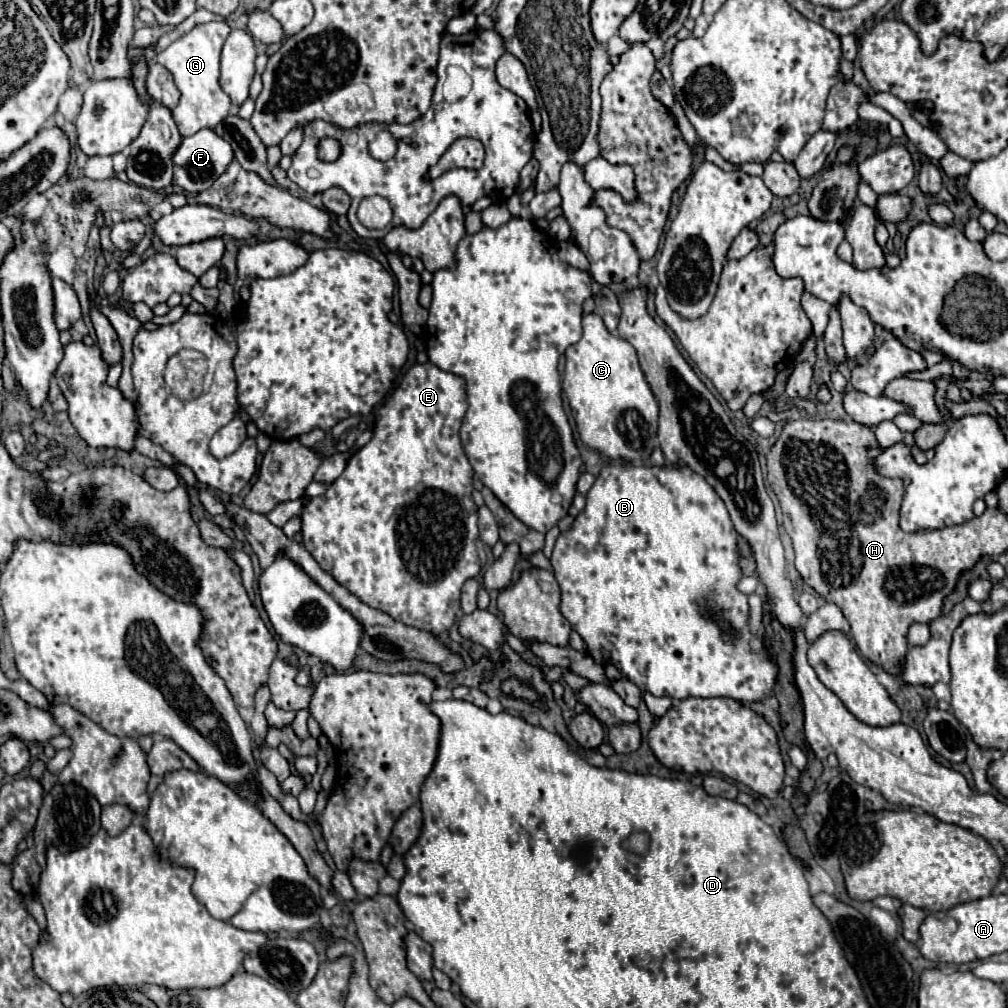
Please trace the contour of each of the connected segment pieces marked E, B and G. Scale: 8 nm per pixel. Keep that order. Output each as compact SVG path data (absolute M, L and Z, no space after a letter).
M433 363L425 365L413 365L401 385L393 391L393 395L383 403L383 407L377 411L375 417L375 435L373 439L361 447L347 463L345 471L335 479L329 489L321 497L313 497L305 503L303 513L301 513L301 535L303 535L303 545L305 549L313 555L313 559L321 565L323 571L331 573L337 583L347 587L353 595L357 595L363 603L367 603L373 609L385 611L391 615L395 621L401 621L409 627L417 627L421 631L429 631L431 635L447 635L449 629L453 627L457 615L459 615L459 597L461 597L461 587L467 579L477 577L481 567L485 565L485 545L479 539L477 531L477 505L471 499L473 491L473 467L469 459L465 457L461 439L459 439L459 427L463 421L463 415L467 411L467 393L465 393L465 381L453 373L441 371Z
M609 463L609 465L605 465L603 469L601 469L601 473L597 475L597 479L595 479L595 483L593 483L593 487L589 489L589 493L587 493L587 497L585 497L587 501L585 501L585 507L583 507L583 511L575 517L575 521L571 523L571 527L569 527L569 531L565 531L565 533L561 533L559 537L557 537L557 543L555 543L555 549L553 549L553 555L551 555L551 567L553 567L553 575L555 575L555 579L557 579L557 583L559 583L559 589L561 589L561 605L559 605L559 611L561 611L561 615L571 623L571 627L583 637L583 641L585 641L585 645L587 645L587 653L595 659L595 661L599 661L599 663L611 663L611 665L615 665L629 681L633 681L641 691L645 689L645 691L649 691L649 693L653 693L653 695L657 695L657 697L671 697L671 699L685 699L685 697L731 697L733 695L733 691L743 683L743 681L747 681L749 677L753 677L753 675L771 675L771 669L775 667L778 672L777 665L771 657L769 657L769 653L767 651L753 651L751 649L751 641L757 637L757 635L753 635L751 633L751 629L749 629L749 603L747 603L747 595L743 595L739 589L737 589L737 581L743 577L743 571L741 571L741 565L739 565L739 561L741 561L741 555L739 555L739 547L737 547L737 531L735 531L735 527L733 527L733 523L731 523L731 519L729 519L729 513L727 513L727 509L725 509L725 503L721 501L721 497L713 491L713 487L709 487L707 483L705 483L705 479L701 479L701 475L697 475L695 471L691 471L687 465L681 465L681 467L673 467L673 465L669 465L669 463L665 463L663 467L655 467L655 465L633 465L633 463Z
M225 21L203 23L157 55L157 63L173 73L175 85L183 93L181 103L177 105L177 109L173 109L173 119L181 135L193 135L203 127L213 129L231 111L231 99L219 85L219 55L225 43L225 35L229 35L229 31L231 29Z

